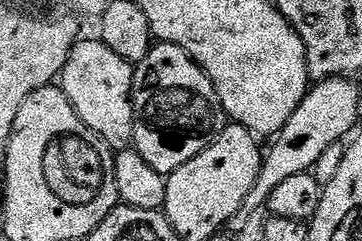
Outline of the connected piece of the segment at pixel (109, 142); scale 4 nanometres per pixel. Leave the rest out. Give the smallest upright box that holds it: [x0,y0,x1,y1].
[57,39,135,150]

